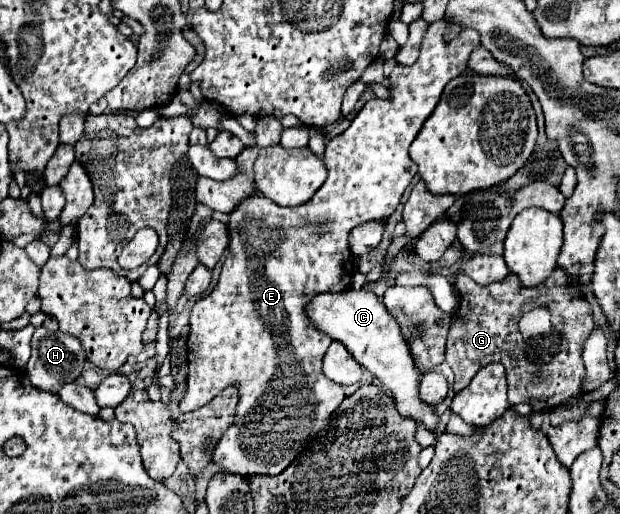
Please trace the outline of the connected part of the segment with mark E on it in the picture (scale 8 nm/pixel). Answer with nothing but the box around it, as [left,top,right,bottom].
[183,21,481,477]

